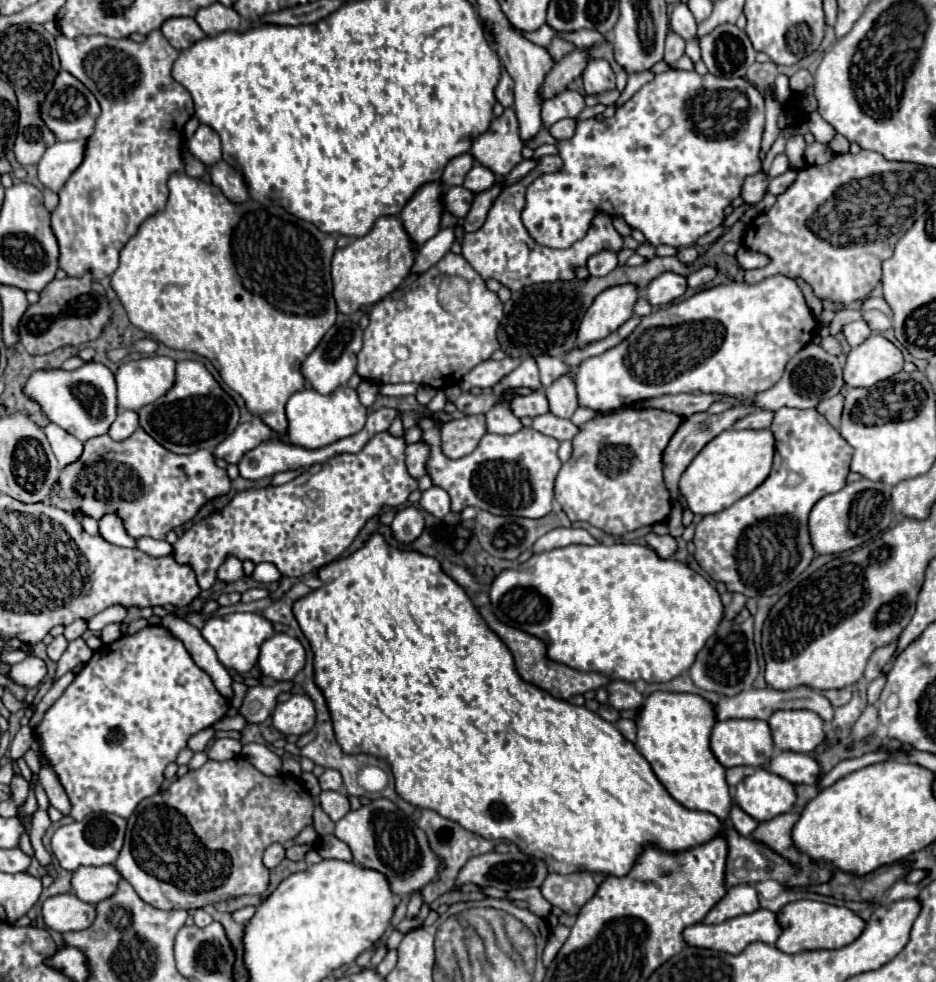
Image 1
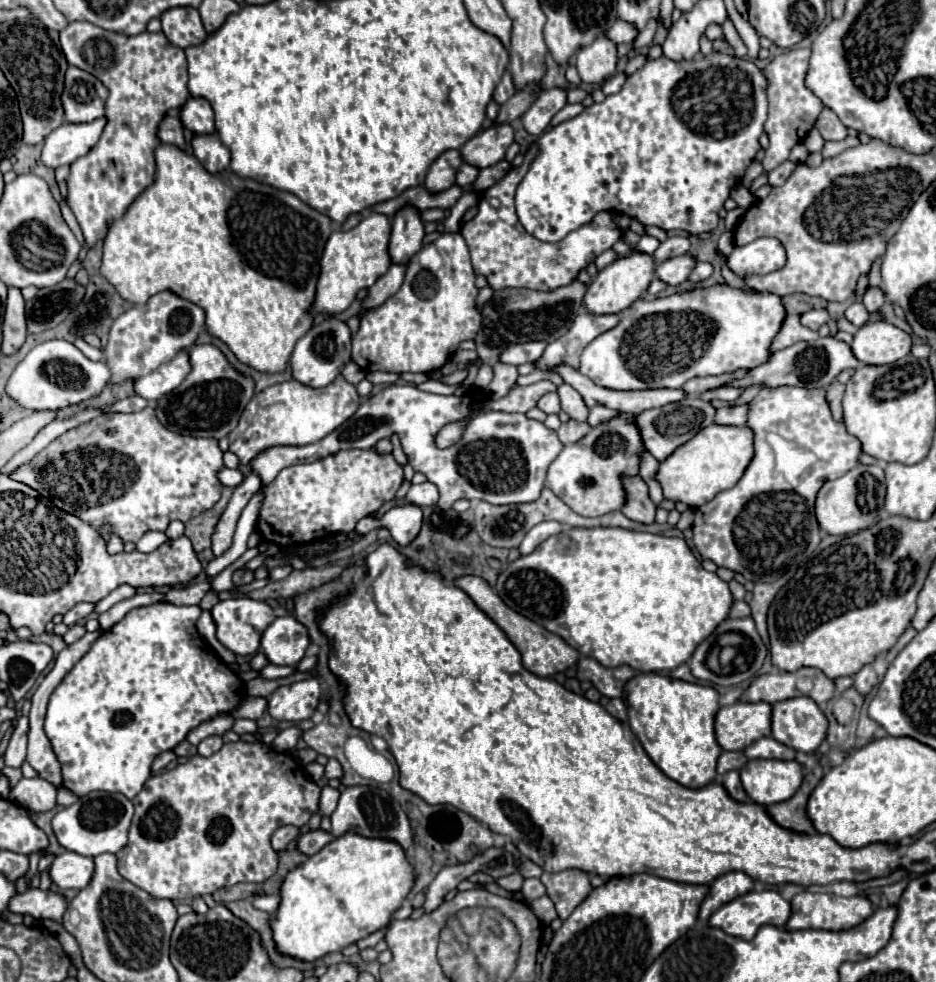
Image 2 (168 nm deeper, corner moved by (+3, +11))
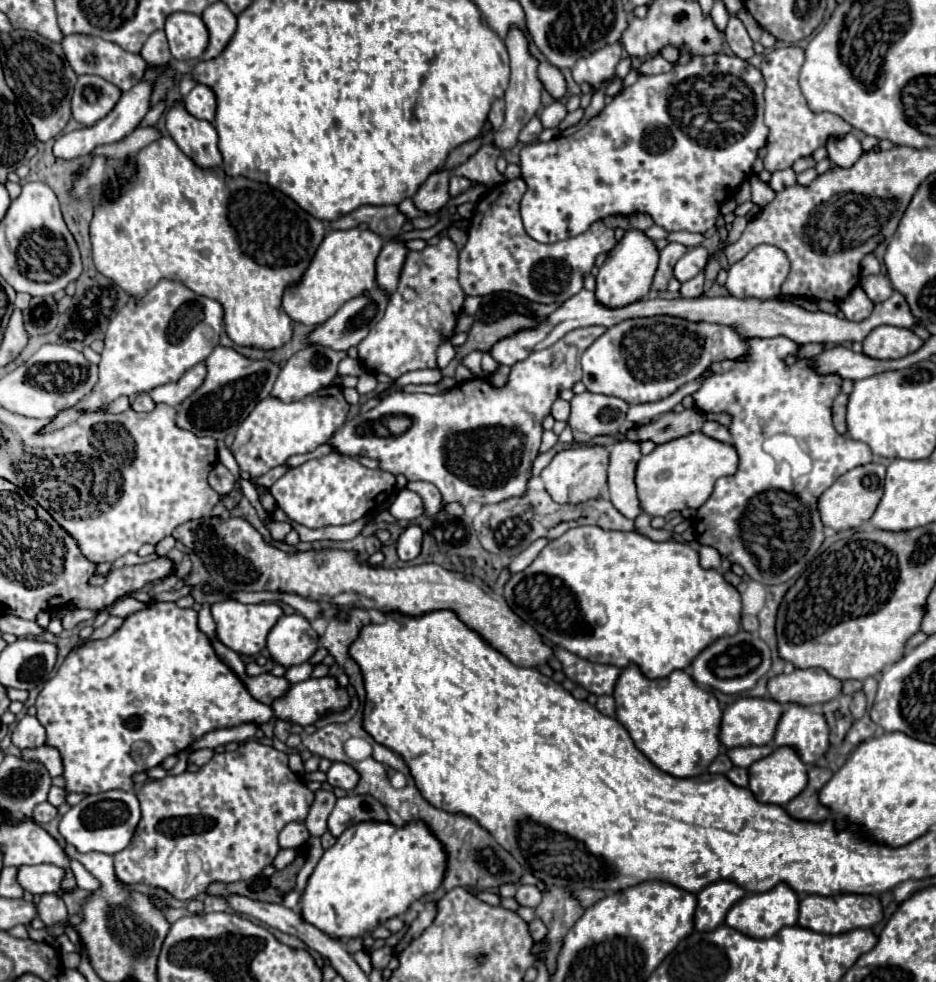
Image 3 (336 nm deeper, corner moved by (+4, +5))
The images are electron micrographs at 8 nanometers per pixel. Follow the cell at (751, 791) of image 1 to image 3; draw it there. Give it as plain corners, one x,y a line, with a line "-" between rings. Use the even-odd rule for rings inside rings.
789,746
775,748
769,756
749,766
749,790
759,802
785,806
805,788
807,766

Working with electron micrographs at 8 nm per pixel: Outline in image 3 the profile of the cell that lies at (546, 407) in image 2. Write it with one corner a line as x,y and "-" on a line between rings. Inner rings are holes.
561,398
555,400
555,404
553,404
553,408
551,408
551,416
553,416
555,420
563,420
563,422
567,422
569,412
571,412
569,402
565,402
565,400
561,400

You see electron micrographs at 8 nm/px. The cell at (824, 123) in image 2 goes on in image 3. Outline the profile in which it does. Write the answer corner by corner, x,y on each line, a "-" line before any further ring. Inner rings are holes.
849,134
849,138
829,140
827,152
829,152
829,158
831,158
831,162
835,166
839,166
839,168
851,168
863,156
865,150
861,148
861,142
857,140
857,136

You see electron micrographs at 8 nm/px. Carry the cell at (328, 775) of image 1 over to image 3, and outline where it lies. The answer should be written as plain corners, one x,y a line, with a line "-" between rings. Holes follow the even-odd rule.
335,762
329,772
327,772
327,782
335,788
343,788
343,790
353,790
359,782
359,774
353,766
345,764
345,762

